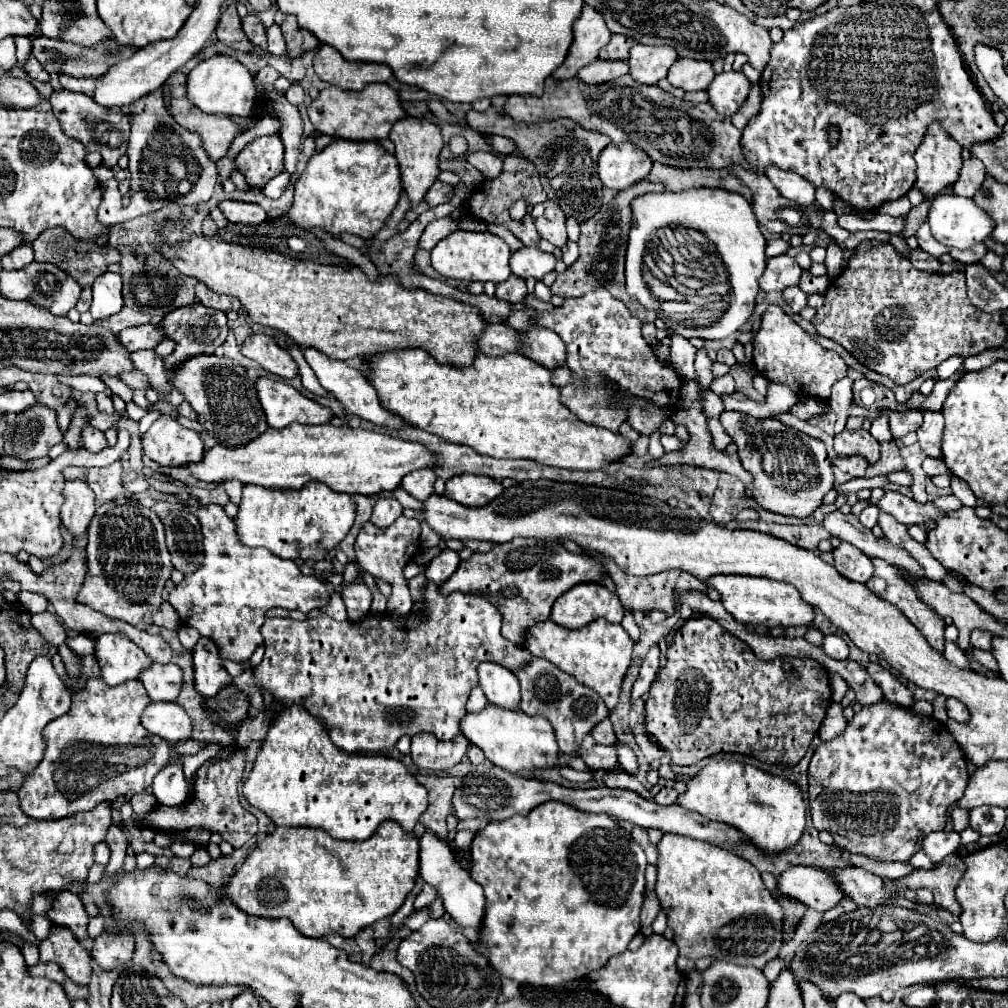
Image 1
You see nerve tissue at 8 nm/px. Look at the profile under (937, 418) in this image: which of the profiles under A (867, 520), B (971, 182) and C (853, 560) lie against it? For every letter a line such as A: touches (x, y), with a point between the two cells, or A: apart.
A: apart
B: apart
C: apart

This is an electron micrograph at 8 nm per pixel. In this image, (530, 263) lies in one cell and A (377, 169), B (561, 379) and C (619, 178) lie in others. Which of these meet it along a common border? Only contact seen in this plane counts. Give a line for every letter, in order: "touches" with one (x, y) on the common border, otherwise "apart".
A: apart
B: apart
C: apart

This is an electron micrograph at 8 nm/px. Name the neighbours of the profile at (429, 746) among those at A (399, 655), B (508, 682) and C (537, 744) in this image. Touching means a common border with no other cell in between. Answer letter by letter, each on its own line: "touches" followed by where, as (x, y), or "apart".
A: touches (436, 736)
B: apart
C: touches (465, 738)

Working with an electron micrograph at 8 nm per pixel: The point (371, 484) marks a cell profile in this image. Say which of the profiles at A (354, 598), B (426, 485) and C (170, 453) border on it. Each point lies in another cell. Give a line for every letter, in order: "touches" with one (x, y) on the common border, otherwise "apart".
A: apart
B: touches (413, 471)
C: touches (197, 462)

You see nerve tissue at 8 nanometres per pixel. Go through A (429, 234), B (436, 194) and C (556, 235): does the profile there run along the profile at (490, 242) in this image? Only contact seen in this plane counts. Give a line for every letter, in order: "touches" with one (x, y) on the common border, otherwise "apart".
A: touches (443, 238)
B: apart
C: apart

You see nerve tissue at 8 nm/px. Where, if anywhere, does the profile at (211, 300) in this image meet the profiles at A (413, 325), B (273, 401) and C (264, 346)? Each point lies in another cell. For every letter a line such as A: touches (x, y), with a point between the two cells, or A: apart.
A: touches (211, 290)
B: apart
C: apart

